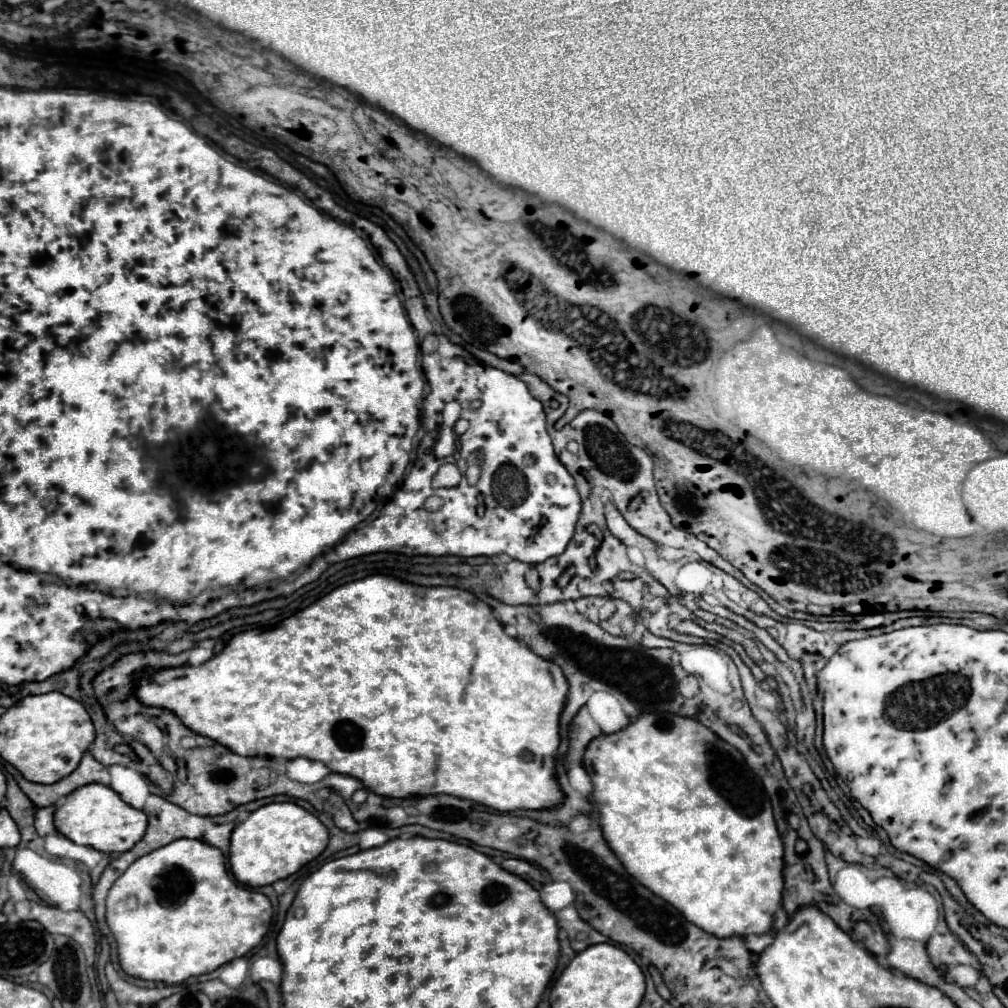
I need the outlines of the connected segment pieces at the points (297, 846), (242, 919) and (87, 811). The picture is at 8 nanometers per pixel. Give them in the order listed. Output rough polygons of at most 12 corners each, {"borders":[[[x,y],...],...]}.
{"borders":[[[294,802],[234,828],[230,870],[260,888],[298,872],[328,844]],[[174,840],[110,888],[128,976],[180,984],[272,920],[218,848]],[[86,784],[62,800],[58,832],[106,854],[144,836],[142,810]]]}

